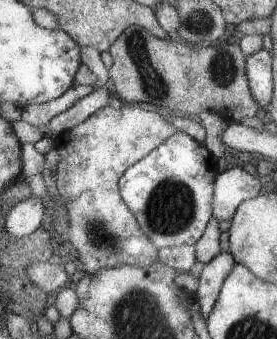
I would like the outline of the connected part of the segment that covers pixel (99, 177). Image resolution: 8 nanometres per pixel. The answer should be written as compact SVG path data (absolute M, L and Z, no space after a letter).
M136 106L106 107L96 110L87 120L80 125L66 130L62 137L54 144L57 149L58 170L55 172L56 186L59 194L64 197L68 205L69 225L66 227L66 237L79 252L80 260L85 264L87 273L94 274L102 268L135 265L140 268L148 267L158 261L156 245L139 227L136 215L120 193L120 180L123 174L133 164L144 159L151 151L155 151L164 143L176 128L167 122L166 117L156 111L146 111Z

